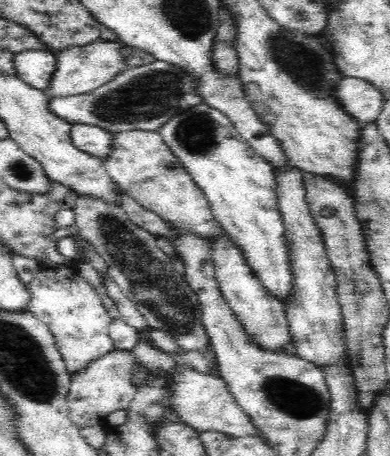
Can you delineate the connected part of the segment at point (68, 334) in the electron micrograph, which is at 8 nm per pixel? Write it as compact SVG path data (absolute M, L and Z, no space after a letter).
M41 268L40 273L28 284L28 288L32 290L30 312L47 325L60 342L60 352L72 377L76 377L78 371L82 373L84 369L88 369L96 359L106 357L115 350L107 334L113 319L108 315L96 290L78 276L75 268Z

